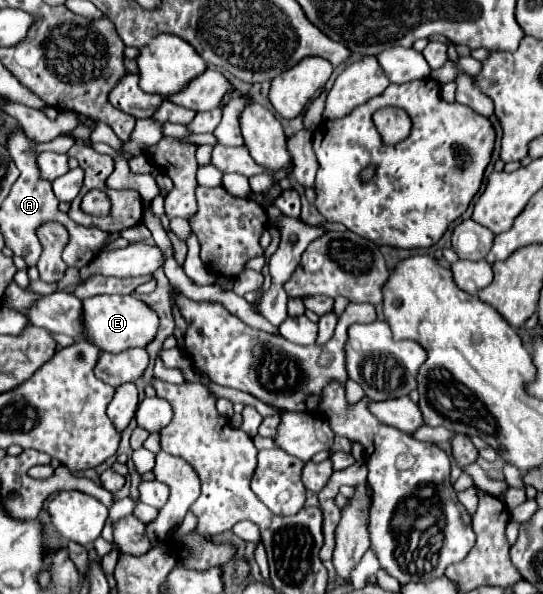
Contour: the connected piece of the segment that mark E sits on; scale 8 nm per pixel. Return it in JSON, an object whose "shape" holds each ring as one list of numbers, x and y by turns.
{"shape":[[92,296,82,300,82,328,86,340,102,352,122,352,152,342,158,332,158,316,134,296]]}

